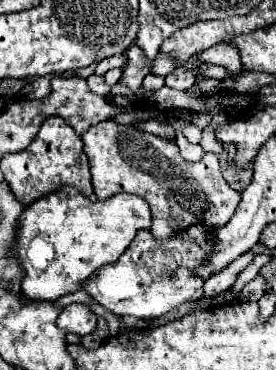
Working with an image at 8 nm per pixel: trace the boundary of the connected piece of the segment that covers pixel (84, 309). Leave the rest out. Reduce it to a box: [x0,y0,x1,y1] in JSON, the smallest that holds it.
[57,303,97,337]

